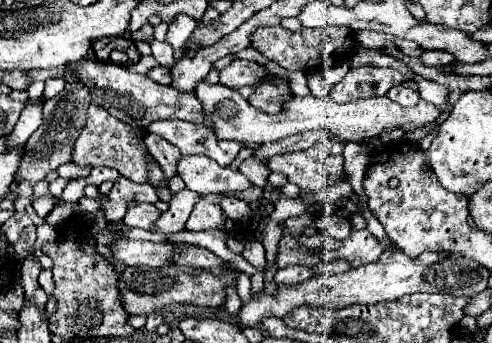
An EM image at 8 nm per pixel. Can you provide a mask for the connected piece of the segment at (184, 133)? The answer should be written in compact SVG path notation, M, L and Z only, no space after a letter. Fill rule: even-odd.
M153 121L145 127L145 131L167 139L181 151L181 155L205 155L225 167L235 161L243 147L243 143L239 141L217 139L205 125L187 121Z

